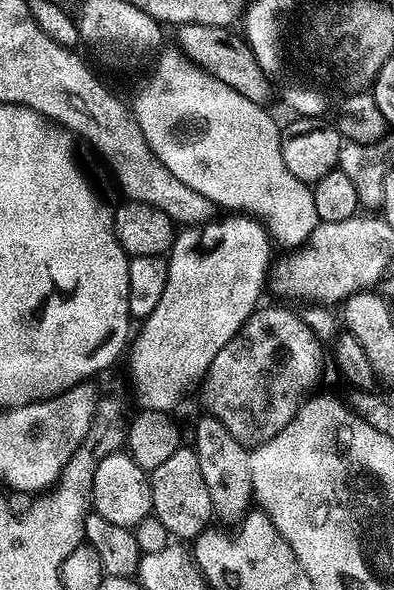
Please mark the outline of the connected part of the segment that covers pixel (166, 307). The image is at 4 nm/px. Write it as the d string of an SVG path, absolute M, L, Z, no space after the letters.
M244 213L226 214L226 219L221 217L214 218L212 223L202 223L199 227L185 227L173 240L173 247L170 249L167 262L169 264L169 272L167 273L167 281L163 285L163 297L159 297L159 301L155 305L155 309L149 315L146 315L140 324L141 332L136 332L135 338L132 340L131 346L127 351L127 359L129 355L129 379L133 382L133 395L137 398L137 407L143 411L167 411L172 412L173 407L177 407L181 403L181 398L188 393L189 390L196 388L204 379L207 369L211 365L211 361L215 361L219 349L223 349L223 345L227 345L227 341L231 341L239 333L239 329L253 316L253 312L259 306L257 298L261 295L261 290L267 287L267 272L271 267L271 258L269 259L269 243L271 244L271 235L268 230L258 220Z

